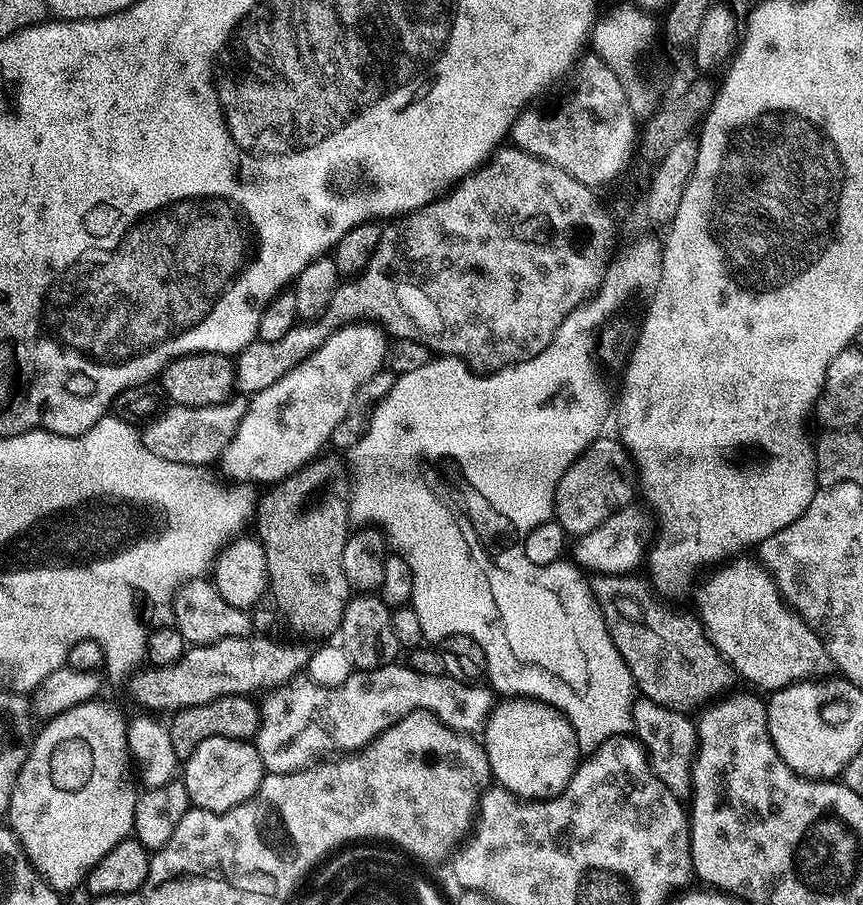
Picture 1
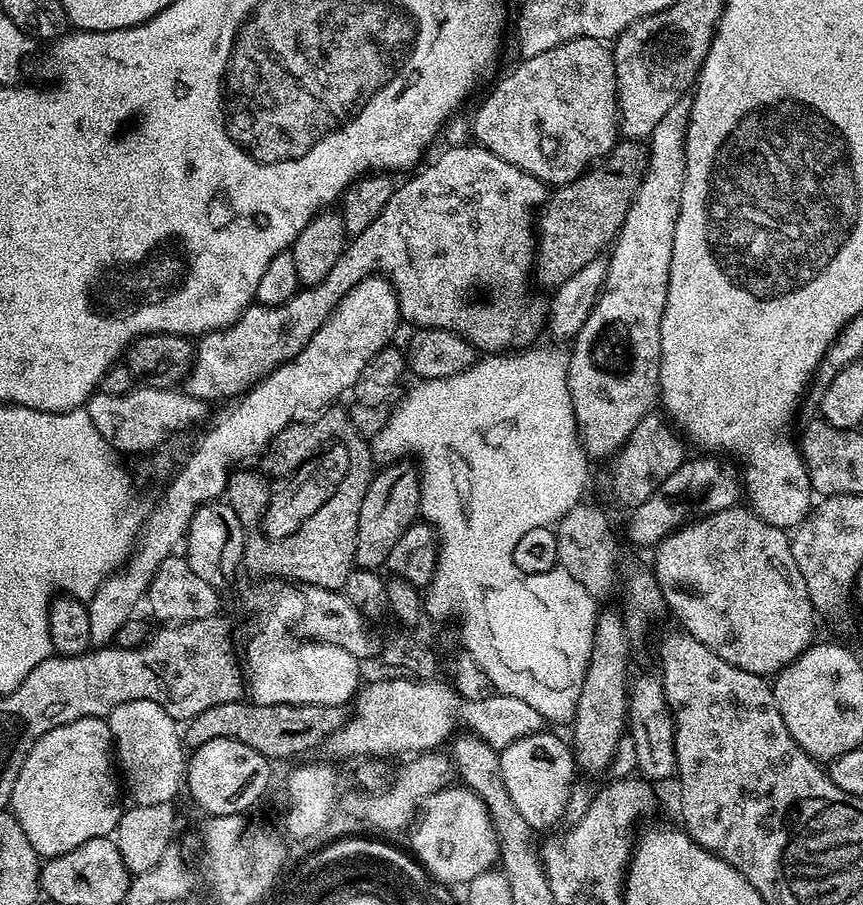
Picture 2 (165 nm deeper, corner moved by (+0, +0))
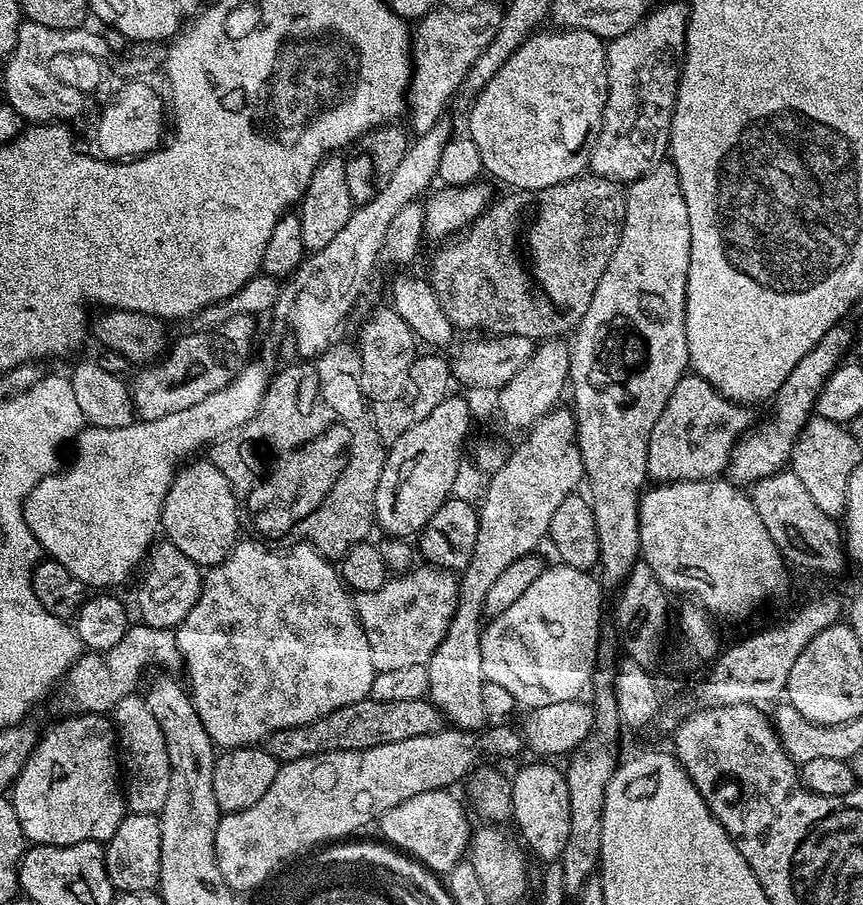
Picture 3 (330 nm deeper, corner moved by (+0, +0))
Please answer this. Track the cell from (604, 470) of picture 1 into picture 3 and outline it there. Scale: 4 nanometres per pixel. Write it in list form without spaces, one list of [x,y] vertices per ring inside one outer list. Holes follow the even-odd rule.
[[[686,374],[674,386],[674,394],[666,402],[654,430],[650,430],[648,443],[648,480],[710,480],[727,469],[728,459],[738,441],[753,427],[747,407],[727,400],[722,393],[701,376]]]

